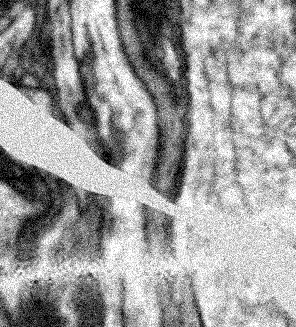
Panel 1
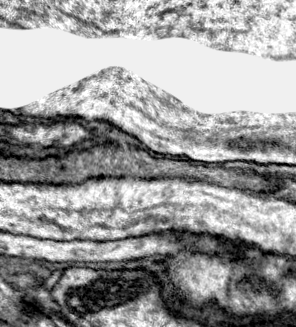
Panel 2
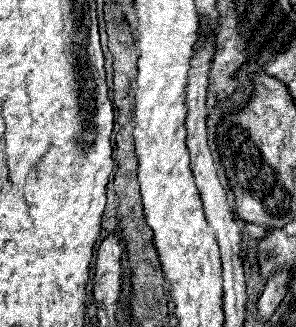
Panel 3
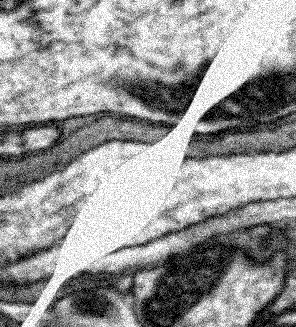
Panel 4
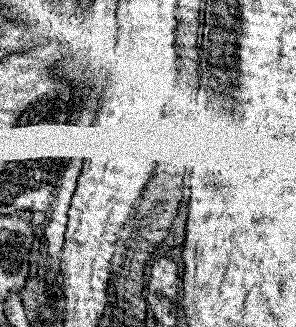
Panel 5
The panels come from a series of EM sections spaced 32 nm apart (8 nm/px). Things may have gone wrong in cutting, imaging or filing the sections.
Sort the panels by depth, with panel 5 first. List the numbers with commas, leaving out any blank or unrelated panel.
5, 4, 3, 2, 1

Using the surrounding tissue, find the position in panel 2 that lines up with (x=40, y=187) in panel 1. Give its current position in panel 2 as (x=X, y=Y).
(x=122, y=280)

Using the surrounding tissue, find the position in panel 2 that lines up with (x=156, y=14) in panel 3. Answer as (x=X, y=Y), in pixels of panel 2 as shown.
(x=290, y=216)

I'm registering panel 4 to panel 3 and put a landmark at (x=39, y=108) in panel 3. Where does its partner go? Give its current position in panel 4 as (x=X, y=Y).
(x=176, y=38)

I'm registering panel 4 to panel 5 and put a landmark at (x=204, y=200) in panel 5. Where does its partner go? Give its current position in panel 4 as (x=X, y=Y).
(x=92, y=98)

